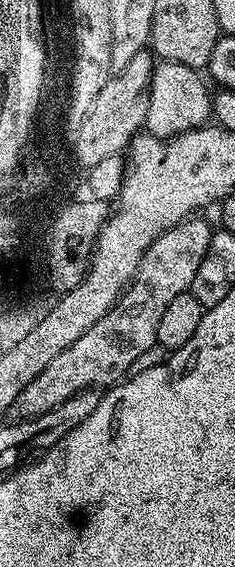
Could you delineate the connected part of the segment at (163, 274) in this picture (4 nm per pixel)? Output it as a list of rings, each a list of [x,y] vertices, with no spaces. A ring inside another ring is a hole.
[[[191,216],[185,222],[177,222],[175,226],[166,229],[144,252],[138,271],[134,274],[134,281],[119,296],[118,302],[100,320],[96,320],[96,324],[92,324],[92,328],[88,328],[88,332],[84,332],[80,340],[68,344],[68,348],[64,348],[64,352],[60,352],[60,356],[56,356],[56,360],[52,360],[52,364],[48,364],[48,368],[44,368],[44,372],[40,372],[40,376],[36,376],[36,380],[32,380],[32,384],[28,384],[24,392],[20,392],[16,403],[16,410],[22,413],[19,415],[23,419],[34,418],[64,404],[64,400],[76,396],[81,390],[110,388],[119,380],[125,379],[130,374],[132,360],[136,360],[140,352],[148,352],[148,348],[157,343],[160,316],[164,316],[164,308],[172,304],[174,297],[187,293],[192,280],[196,280],[196,272],[208,252],[208,244],[213,235],[212,226],[202,216]]]

